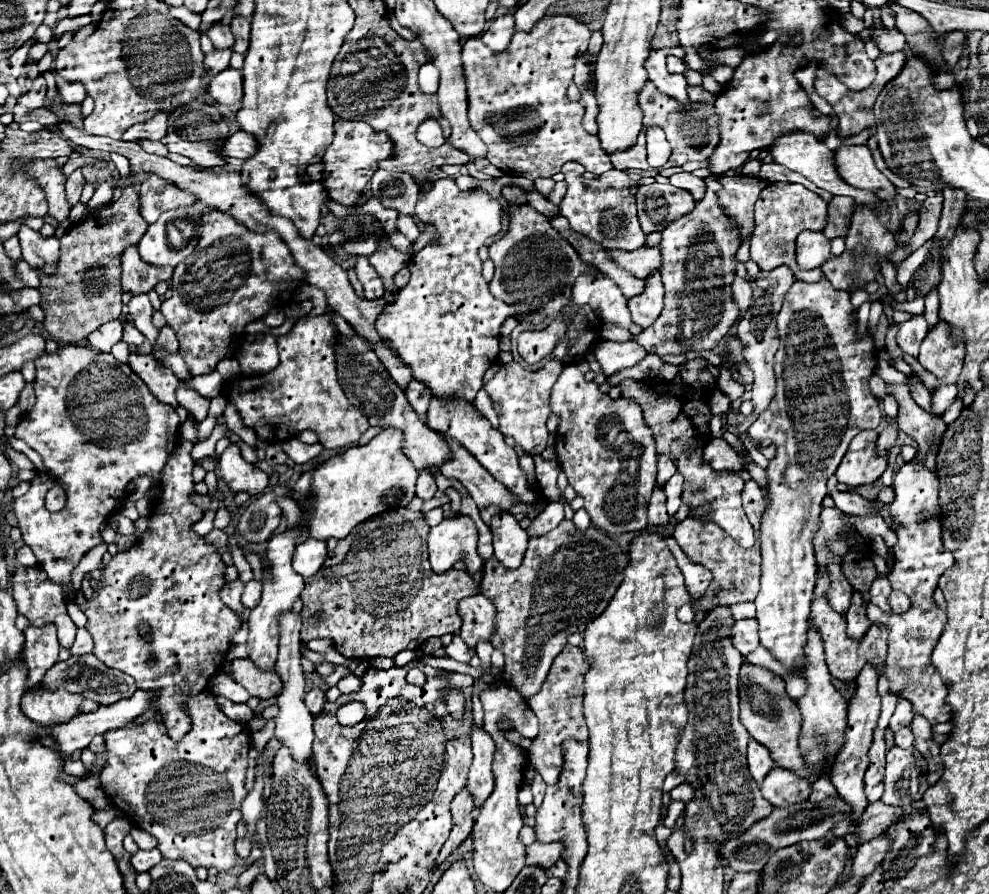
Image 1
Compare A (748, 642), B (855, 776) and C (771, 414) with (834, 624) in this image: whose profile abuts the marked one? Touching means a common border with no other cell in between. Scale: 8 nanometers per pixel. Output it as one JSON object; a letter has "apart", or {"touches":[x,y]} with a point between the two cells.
{"A":"apart","B":{"touches":[863,668]},"C":{"touches":[813,594]}}

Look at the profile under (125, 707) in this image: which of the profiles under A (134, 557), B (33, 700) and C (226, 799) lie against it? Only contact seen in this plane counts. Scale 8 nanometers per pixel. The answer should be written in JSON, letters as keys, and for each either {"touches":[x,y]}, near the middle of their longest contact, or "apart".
{"A":{"touches":[148,692]},"B":{"touches":[61,722]},"C":{"touches":[118,728]}}

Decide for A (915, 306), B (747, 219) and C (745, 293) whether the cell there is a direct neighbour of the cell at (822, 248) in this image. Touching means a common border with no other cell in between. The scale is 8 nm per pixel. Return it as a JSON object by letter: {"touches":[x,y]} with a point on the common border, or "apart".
{"A":"apart","B":"apart","C":"apart"}

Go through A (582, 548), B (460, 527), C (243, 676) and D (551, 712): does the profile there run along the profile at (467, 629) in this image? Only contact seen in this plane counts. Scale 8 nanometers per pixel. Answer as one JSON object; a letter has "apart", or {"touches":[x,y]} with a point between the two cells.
{"A":{"touches":[493,605]},"B":"apart","C":"apart","D":"apart"}

